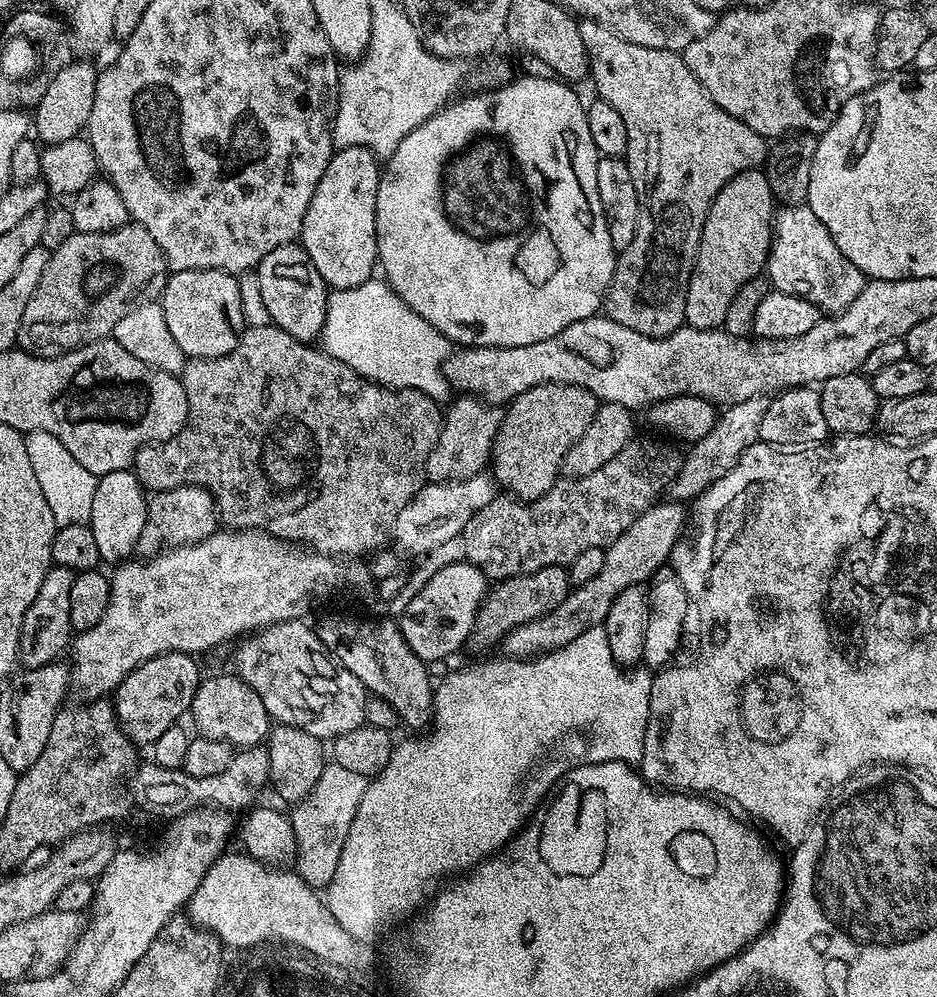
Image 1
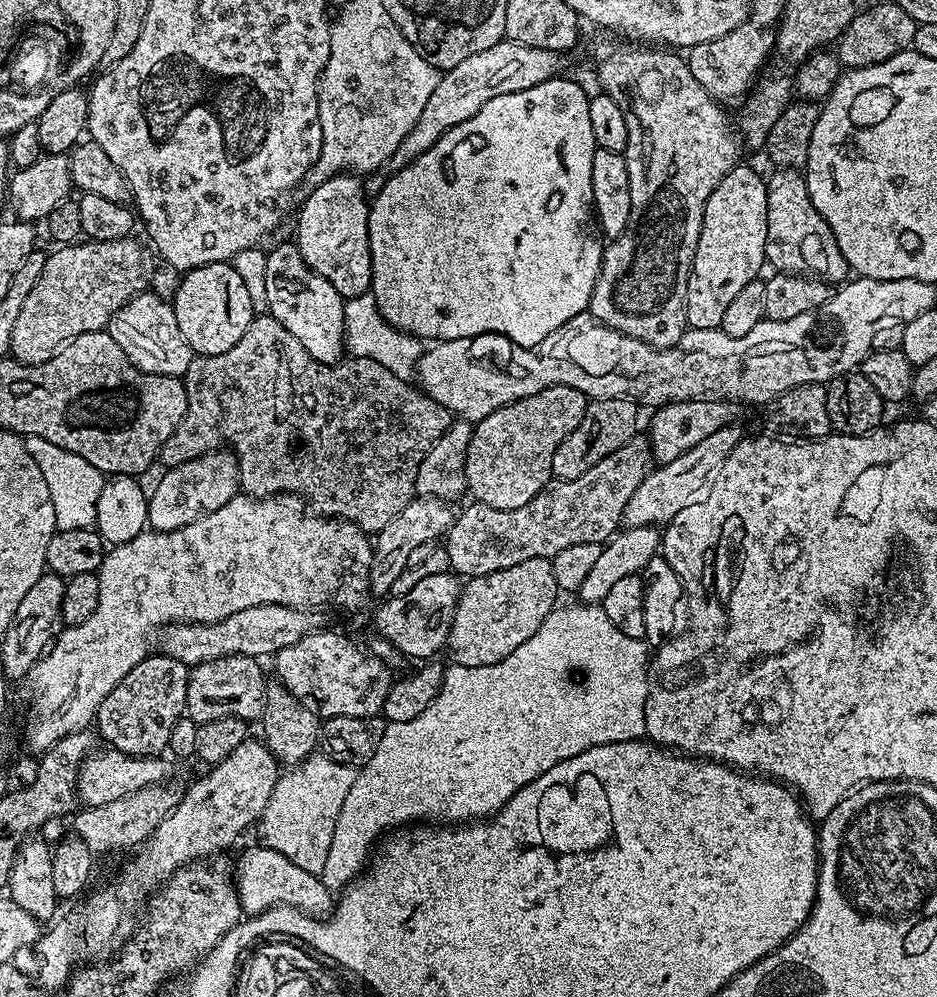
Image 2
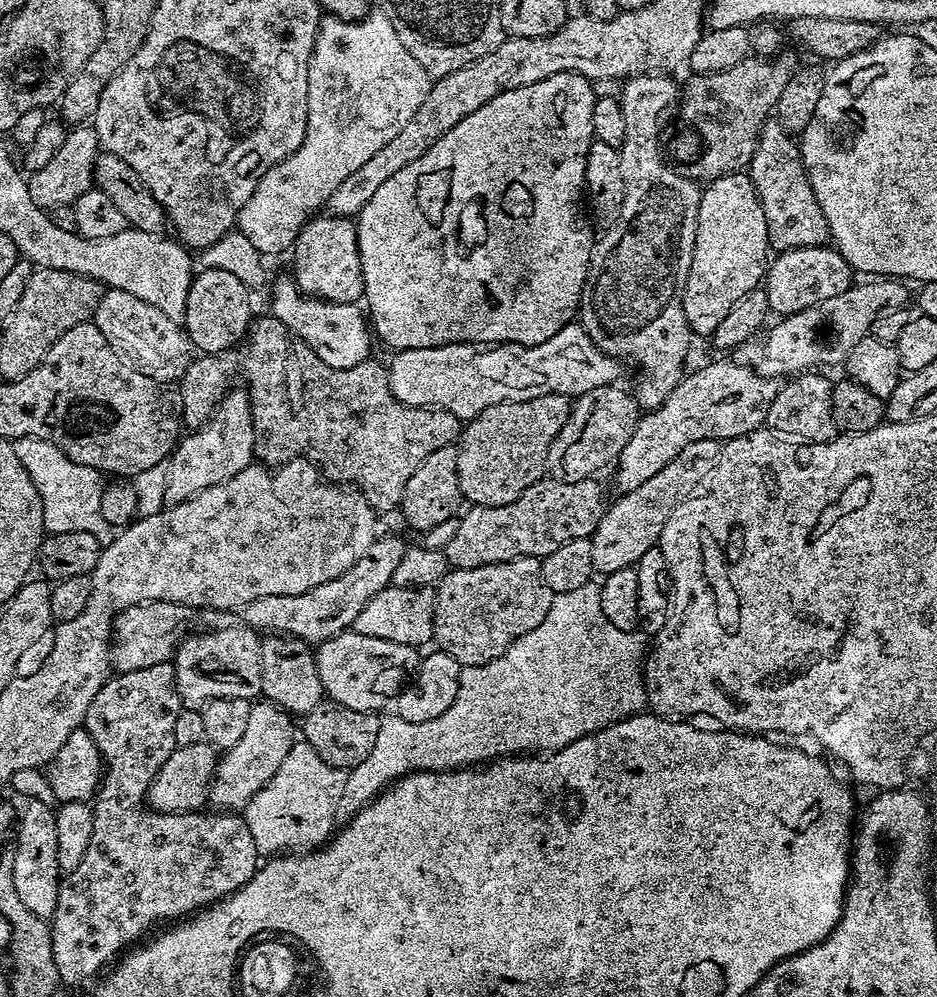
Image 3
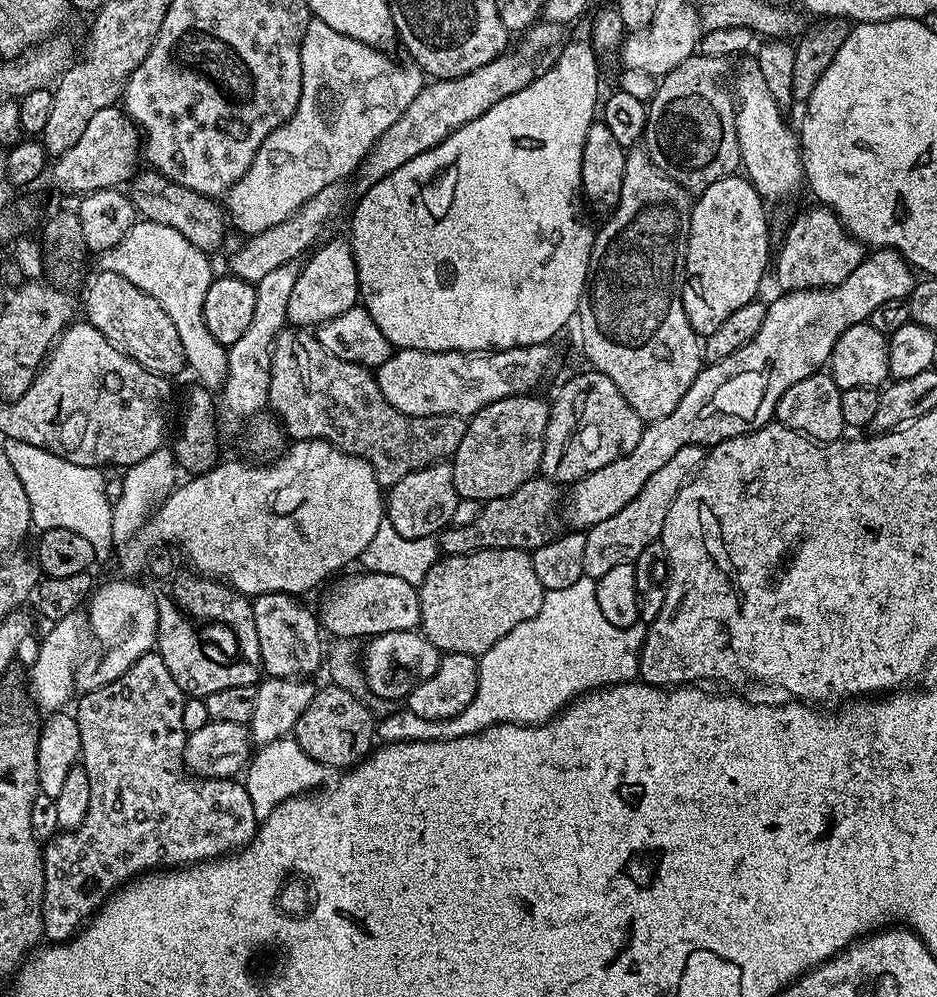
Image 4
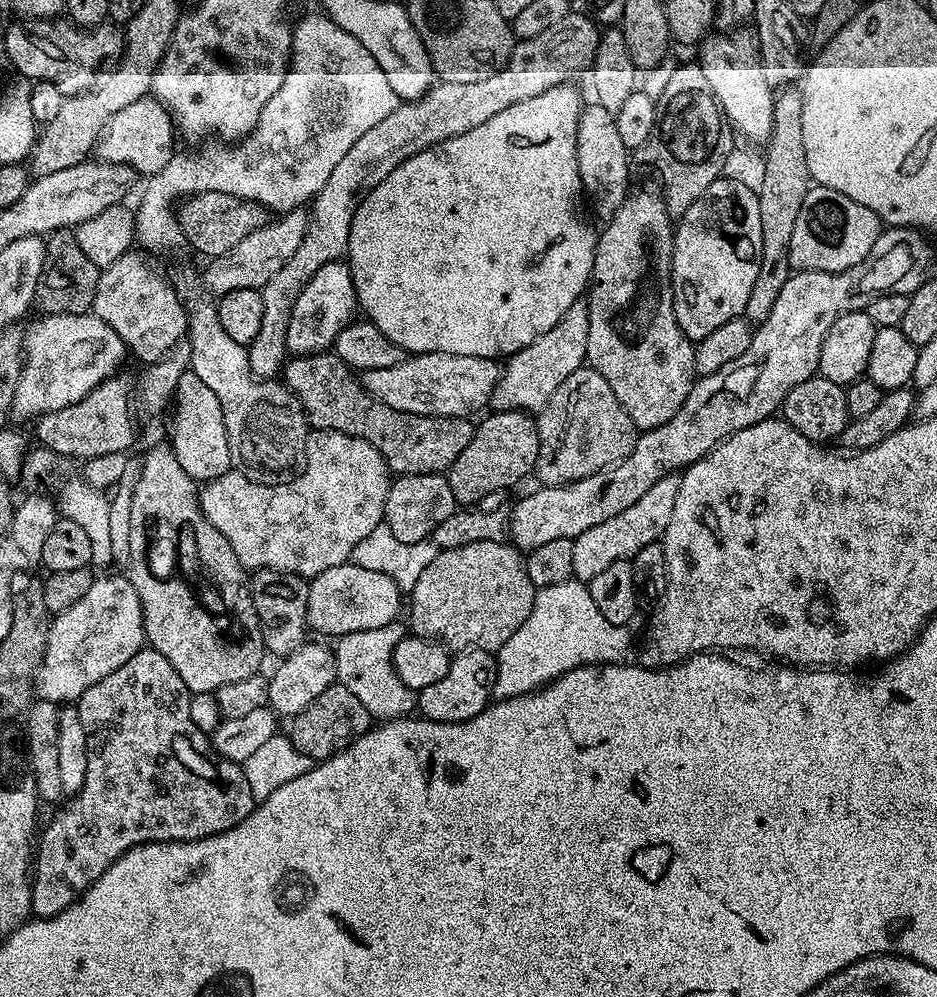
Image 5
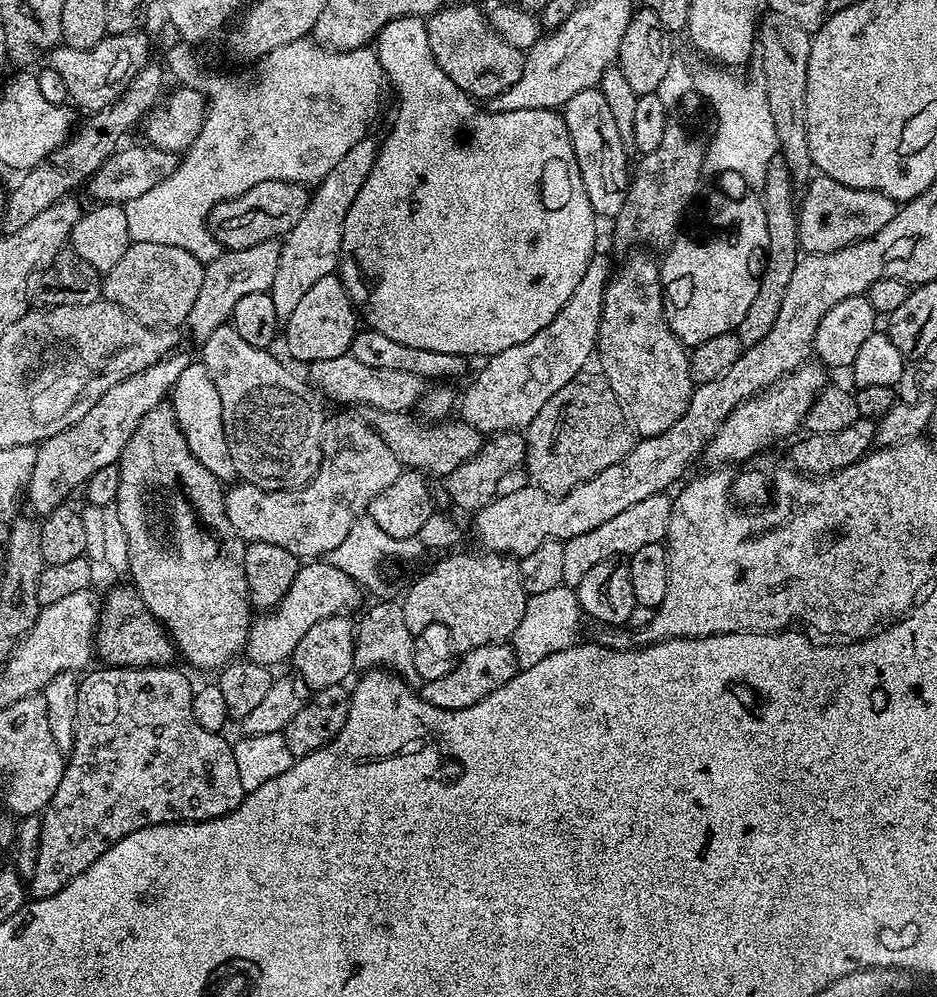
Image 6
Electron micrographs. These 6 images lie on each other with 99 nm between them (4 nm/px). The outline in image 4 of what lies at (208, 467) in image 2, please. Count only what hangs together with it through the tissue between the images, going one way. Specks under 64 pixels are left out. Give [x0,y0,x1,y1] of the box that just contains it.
[218,262,301,436]

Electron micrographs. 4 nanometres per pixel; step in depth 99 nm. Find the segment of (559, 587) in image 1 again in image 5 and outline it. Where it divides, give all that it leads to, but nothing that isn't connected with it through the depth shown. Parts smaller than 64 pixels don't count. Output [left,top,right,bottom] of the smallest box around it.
[407,538,537,653]

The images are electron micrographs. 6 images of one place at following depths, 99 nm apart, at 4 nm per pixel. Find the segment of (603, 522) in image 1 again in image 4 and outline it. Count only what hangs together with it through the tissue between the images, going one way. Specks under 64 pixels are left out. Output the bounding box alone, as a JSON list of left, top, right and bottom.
[438,478,562,556]

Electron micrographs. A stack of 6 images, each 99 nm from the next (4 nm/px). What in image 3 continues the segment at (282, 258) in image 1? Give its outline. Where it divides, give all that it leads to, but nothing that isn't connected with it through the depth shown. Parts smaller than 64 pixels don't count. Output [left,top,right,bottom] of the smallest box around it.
[270,274,374,370]

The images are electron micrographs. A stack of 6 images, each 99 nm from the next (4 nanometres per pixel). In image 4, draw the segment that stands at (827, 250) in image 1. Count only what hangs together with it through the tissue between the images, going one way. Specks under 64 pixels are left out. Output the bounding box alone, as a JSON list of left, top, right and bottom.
[734,59,806,200]

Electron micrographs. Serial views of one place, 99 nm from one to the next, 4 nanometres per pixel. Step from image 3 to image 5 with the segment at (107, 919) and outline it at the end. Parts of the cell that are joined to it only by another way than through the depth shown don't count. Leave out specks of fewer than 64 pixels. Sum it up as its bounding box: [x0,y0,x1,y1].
[32,646,254,918]

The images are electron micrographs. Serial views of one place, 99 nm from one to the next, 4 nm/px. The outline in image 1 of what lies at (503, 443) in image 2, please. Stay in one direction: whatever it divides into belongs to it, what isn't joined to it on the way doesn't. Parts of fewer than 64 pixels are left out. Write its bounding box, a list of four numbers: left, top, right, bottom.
[490,384,598,500]

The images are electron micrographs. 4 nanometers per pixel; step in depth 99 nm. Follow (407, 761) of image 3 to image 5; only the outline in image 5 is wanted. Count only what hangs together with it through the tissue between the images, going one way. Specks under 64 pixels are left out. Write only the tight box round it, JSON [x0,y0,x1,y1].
[492,578,632,700]

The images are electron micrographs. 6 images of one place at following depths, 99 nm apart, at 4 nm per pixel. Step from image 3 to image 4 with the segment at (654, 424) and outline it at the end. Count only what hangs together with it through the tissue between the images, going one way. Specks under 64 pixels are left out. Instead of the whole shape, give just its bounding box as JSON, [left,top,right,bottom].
[562,248,917,530]

